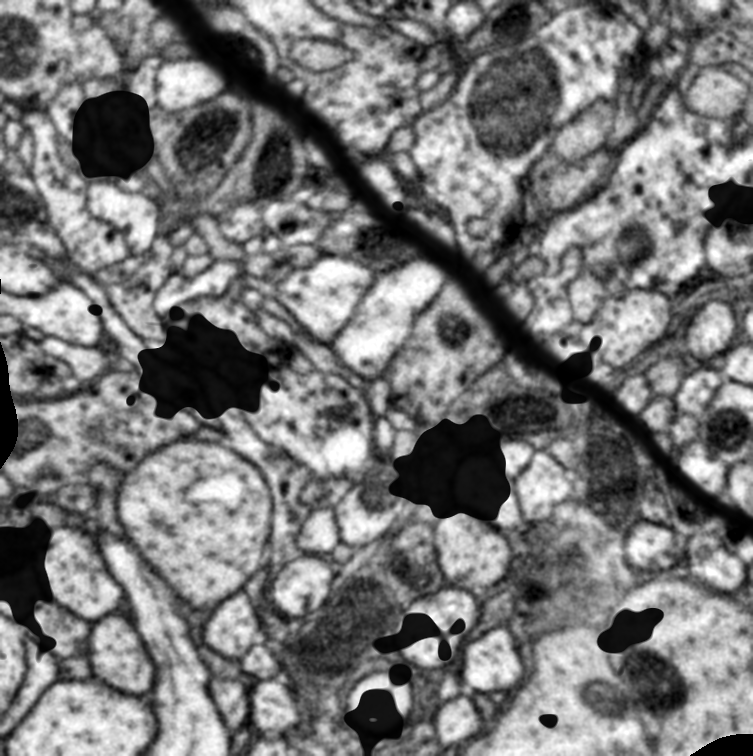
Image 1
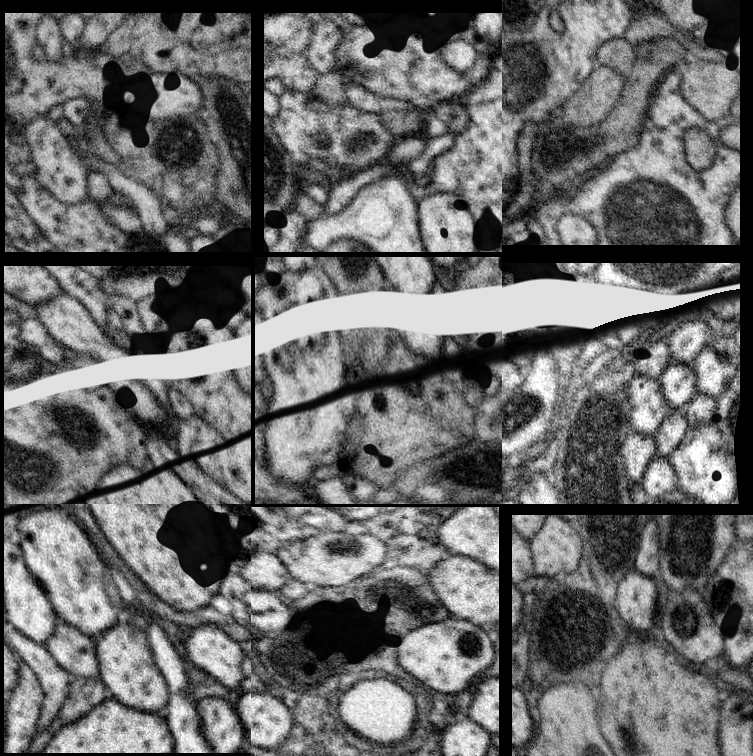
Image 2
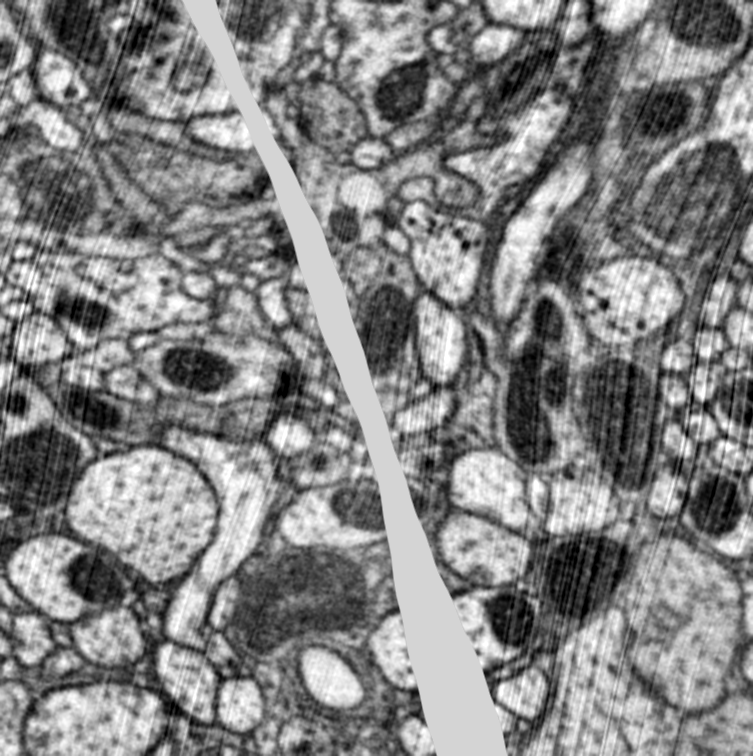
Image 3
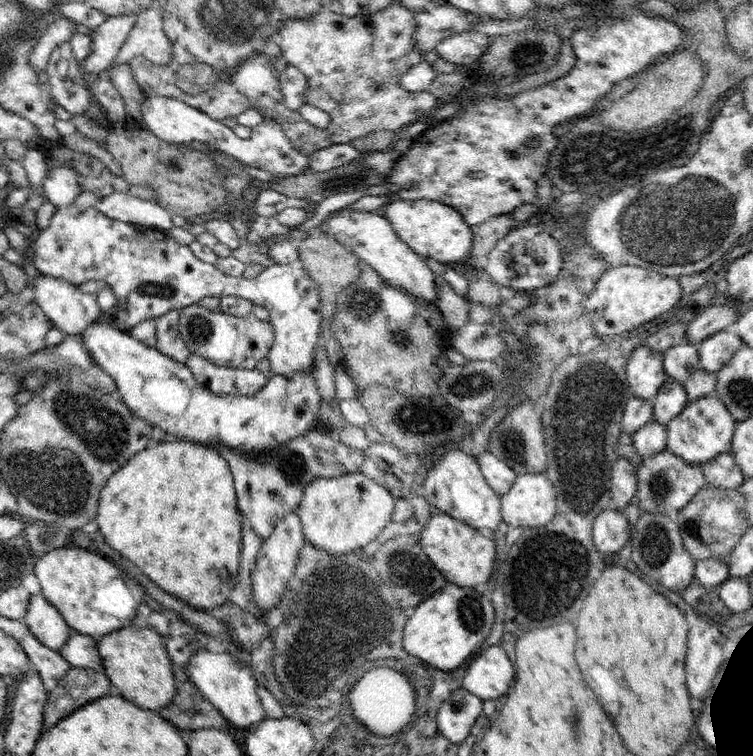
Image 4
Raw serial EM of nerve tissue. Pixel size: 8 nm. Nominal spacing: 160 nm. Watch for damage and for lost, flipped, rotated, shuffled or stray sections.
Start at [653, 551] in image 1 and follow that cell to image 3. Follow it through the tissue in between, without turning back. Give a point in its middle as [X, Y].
[668, 495]

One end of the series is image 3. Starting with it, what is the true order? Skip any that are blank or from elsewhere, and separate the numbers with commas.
3, 4, 2, 1

